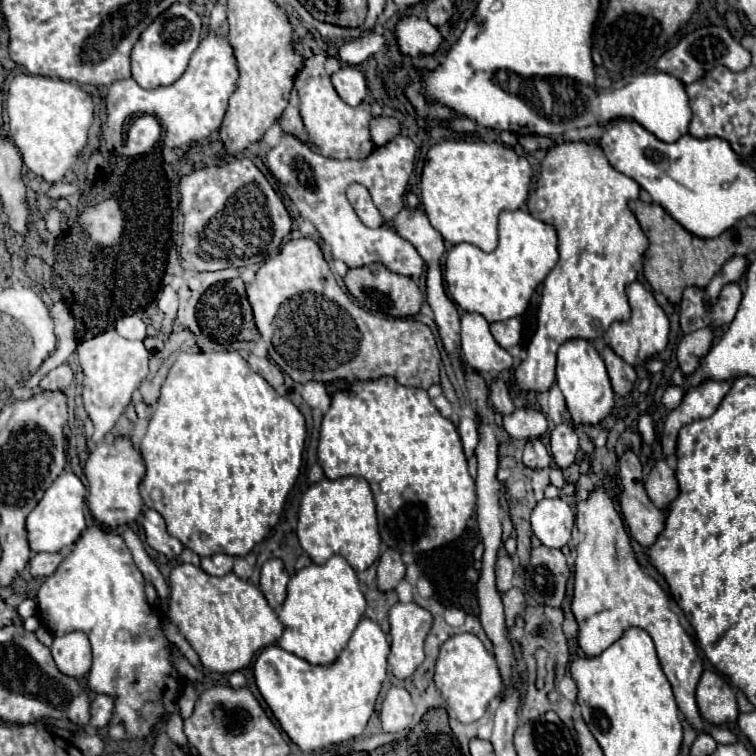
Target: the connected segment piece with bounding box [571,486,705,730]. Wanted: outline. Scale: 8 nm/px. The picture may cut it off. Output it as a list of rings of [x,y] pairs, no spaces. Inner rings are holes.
[[[595,486],[587,500],[577,502],[575,526],[583,540],[577,544],[571,612],[579,624],[577,640],[581,650],[587,656],[597,656],[617,638],[621,638],[627,628],[639,626],[647,630],[655,642],[661,668],[671,682],[679,710],[693,724],[693,728],[705,730],[695,702],[695,688],[703,672],[703,660],[697,646],[681,626],[679,616],[671,610],[665,590],[641,570],[623,520],[603,486]]]

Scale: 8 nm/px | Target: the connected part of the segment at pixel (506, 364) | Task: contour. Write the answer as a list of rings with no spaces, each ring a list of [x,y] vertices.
[[[475,312],[461,316],[461,350],[465,362],[477,372],[503,372],[513,366],[511,354],[491,336],[489,322]]]

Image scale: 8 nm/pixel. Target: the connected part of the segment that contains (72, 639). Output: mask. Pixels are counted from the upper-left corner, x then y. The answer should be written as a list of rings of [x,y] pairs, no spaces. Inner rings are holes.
[[[75,630],[55,636],[51,654],[59,670],[73,678],[83,678],[91,668],[91,644],[85,632]]]

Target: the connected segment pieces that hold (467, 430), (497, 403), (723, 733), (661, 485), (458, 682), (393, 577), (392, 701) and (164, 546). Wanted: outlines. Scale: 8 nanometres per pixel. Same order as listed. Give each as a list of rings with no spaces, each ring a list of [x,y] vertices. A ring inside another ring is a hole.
[[[463,416],[461,422],[459,422],[459,436],[463,440],[463,448],[465,448],[465,454],[471,456],[475,452],[475,446],[479,442],[479,434],[477,434],[477,422],[473,416]]]
[[[493,378],[493,382],[489,384],[489,398],[491,398],[495,410],[501,412],[501,414],[511,414],[513,408],[515,408],[507,384],[499,378]]]
[[[709,728],[709,734],[715,738],[717,744],[733,744],[737,742],[737,736],[731,730],[723,730],[723,728]]]
[[[665,460],[655,462],[655,466],[649,474],[649,480],[645,484],[645,490],[647,490],[647,496],[651,498],[651,502],[663,512],[679,496],[679,486],[677,486],[675,472],[667,466]]]
[[[469,632],[451,636],[447,642],[441,644],[439,656],[435,662],[433,682],[441,698],[445,700],[447,708],[453,710],[457,720],[465,724],[479,720],[485,714],[491,698],[503,690],[501,688],[503,680],[501,680],[501,672],[499,672],[495,656],[489,654],[483,642],[475,634],[469,634]]]
[[[385,550],[377,564],[377,586],[381,592],[395,590],[395,586],[405,576],[405,564],[401,562],[401,554],[397,550]]]
[[[393,686],[381,706],[381,726],[383,732],[401,732],[407,728],[407,724],[411,722],[415,714],[415,706],[413,700],[409,696],[409,692],[405,688]]]
[[[145,510],[143,512],[143,530],[145,530],[145,536],[147,536],[147,544],[165,554],[167,558],[177,558],[183,550],[181,542],[173,536],[167,534],[167,526],[165,526],[165,520],[161,518],[161,514],[157,514],[155,510]]]

